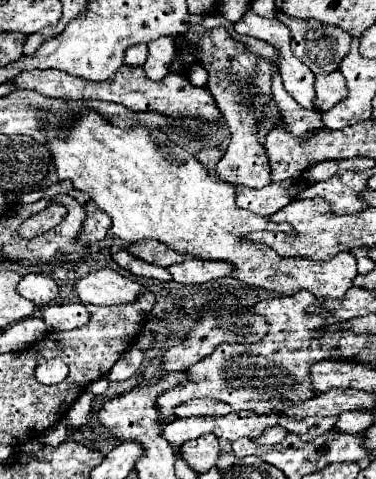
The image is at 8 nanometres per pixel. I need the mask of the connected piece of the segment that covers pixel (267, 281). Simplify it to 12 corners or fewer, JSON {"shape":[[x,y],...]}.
{"shape":[[37,111],[71,179],[129,243],[229,261],[235,279],[343,301],[357,259],[277,255],[163,129]]}

